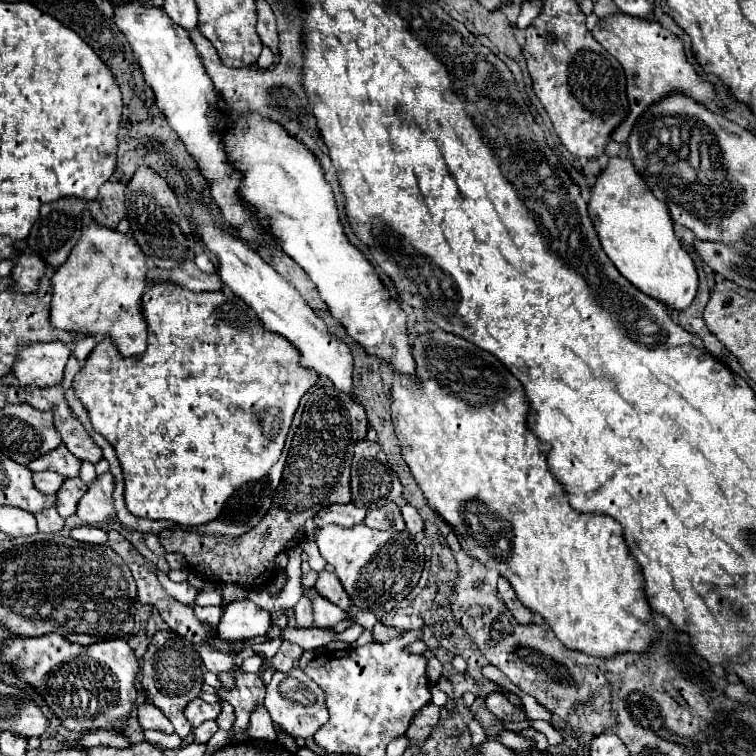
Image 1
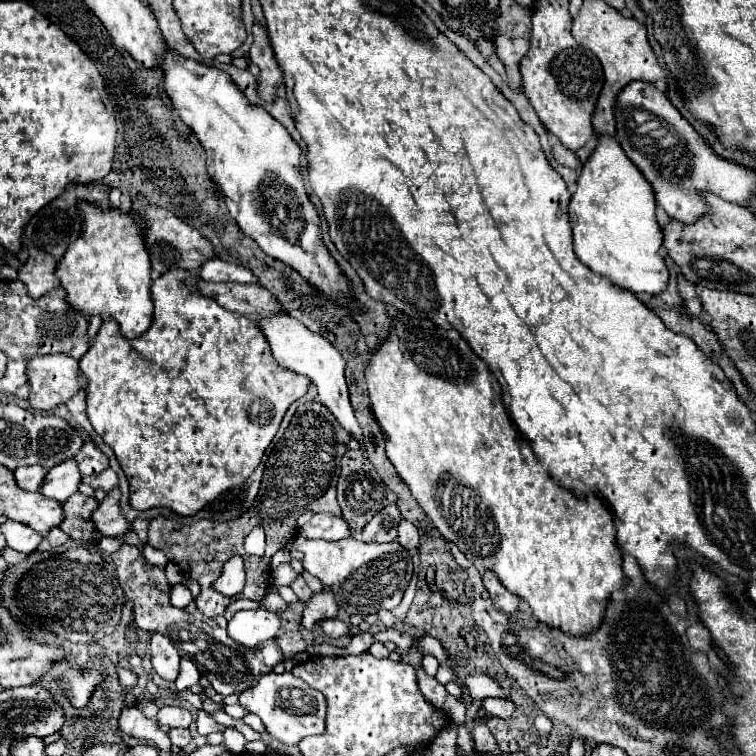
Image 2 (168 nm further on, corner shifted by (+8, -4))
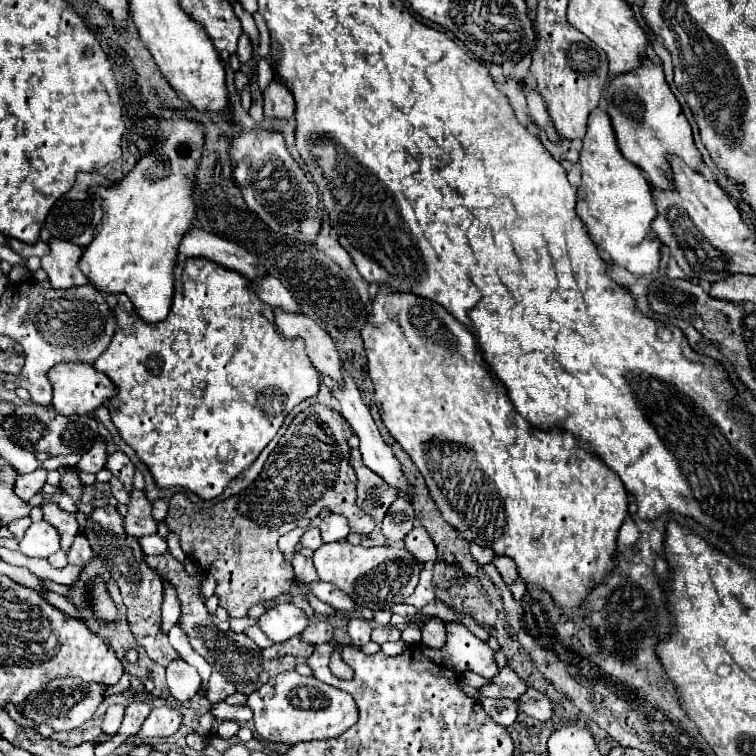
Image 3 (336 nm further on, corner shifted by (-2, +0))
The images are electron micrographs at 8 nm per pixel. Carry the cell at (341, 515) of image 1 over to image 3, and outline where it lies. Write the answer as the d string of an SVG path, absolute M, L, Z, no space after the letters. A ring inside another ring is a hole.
M330 515L330 517L322 519L320 533L322 533L322 541L324 543L344 541L346 535L350 533L350 525L348 525L346 517L342 517L342 515Z

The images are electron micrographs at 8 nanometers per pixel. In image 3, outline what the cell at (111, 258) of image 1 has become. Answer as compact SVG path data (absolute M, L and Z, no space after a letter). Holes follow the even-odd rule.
M164 111L158 131L160 131L160 145L156 147L156 153L146 155L118 185L100 191L100 199L104 203L104 217L100 223L100 231L94 235L92 243L84 247L84 253L78 263L80 271L88 277L90 285L96 287L96 291L110 295L126 295L132 301L138 317L144 319L146 323L164 321L172 305L172 293L174 293L172 269L178 255L182 233L186 233L186 229L192 227L190 223L194 217L192 181L204 145L202 127L192 115L188 117L182 113Z

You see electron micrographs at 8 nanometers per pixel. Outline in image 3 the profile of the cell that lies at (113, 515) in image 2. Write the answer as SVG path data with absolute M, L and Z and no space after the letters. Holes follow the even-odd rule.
M134 489L130 493L130 503L128 503L128 513L124 517L124 527L126 527L126 533L132 537L144 537L144 535L156 533L158 523L150 515L150 501L138 489Z

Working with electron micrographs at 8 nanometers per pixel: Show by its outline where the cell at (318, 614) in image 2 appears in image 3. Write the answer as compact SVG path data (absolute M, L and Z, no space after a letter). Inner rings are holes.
M310 623L306 631L302 631L302 639L312 645L328 643L332 641L332 635L334 635L334 627L330 623Z

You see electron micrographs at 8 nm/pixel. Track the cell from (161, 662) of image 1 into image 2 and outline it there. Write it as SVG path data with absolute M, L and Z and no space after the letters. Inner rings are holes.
M172 729L172 731L170 731L170 739L172 739L172 745L184 749L184 747L190 743L192 737L190 737L190 731L188 731L188 729L184 729L184 731L180 731L180 729Z

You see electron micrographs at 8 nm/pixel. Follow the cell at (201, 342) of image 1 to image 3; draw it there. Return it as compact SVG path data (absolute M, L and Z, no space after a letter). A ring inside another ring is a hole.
M194 259L194 289L186 289L186 285L182 281L182 271L184 271L184 267L180 271L176 267L176 271L174 271L174 277L176 277L176 283L174 283L174 303L170 307L168 317L162 323L158 323L158 325L128 323L128 299L124 295L118 297L118 305L114 309L118 327L114 331L110 347L94 361L94 367L98 371L106 373L112 379L112 383L116 385L118 393L108 401L108 409L112 413L112 421L118 427L120 437L136 451L138 459L150 469L156 485L162 487L162 489L184 487L184 489L196 493L200 499L208 501L208 499L218 497L232 479L236 479L242 471L246 471L256 461L256 457L262 453L262 449L274 439L274 435L282 427L286 415L300 401L304 401L308 397L314 397L318 393L318 371L314 371L314 365L310 363L310 359L308 359L308 355L304 351L304 341L302 339L286 339L276 329L276 325L262 313L262 311L272 311L272 309L266 307L266 303L262 303L252 291L248 291L248 287L246 287L248 279L246 277L242 277L242 275L230 271L230 269L218 267L216 263L210 263L208 259Z

